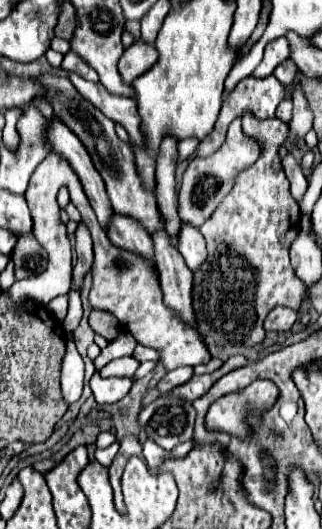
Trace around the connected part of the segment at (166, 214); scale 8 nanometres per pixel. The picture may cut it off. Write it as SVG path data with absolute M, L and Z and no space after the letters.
M166 137L160 145L160 153L156 155L156 203L158 203L160 215L166 221L172 241L176 241L176 233L180 231L180 223L182 223L178 217L178 201L174 193L176 159L178 159L176 141L172 137Z

